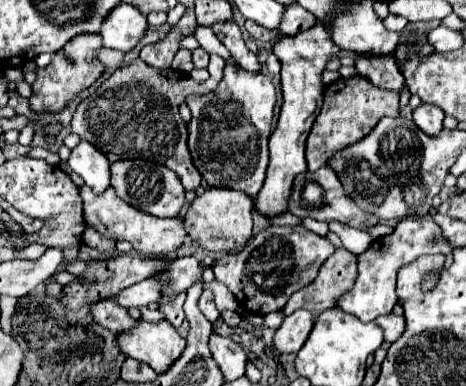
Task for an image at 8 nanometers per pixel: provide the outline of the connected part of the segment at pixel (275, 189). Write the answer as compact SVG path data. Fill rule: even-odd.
M319 21L313 29L297 33L297 37L295 35L293 37L281 37L275 43L273 53L281 61L283 107L281 107L277 127L271 133L271 139L269 139L271 161L269 161L269 169L267 169L267 179L265 179L265 185L255 199L257 213L265 215L267 219L281 215L281 213L287 213L287 203L289 203L293 179L299 173L307 171L305 141L307 141L307 135L311 131L313 119L315 119L315 115L317 115L317 111L321 109L321 103L323 103L323 87L325 85L321 81L321 73L323 73L327 61L333 55L339 53L339 47L335 47L335 43L329 39L323 23Z

